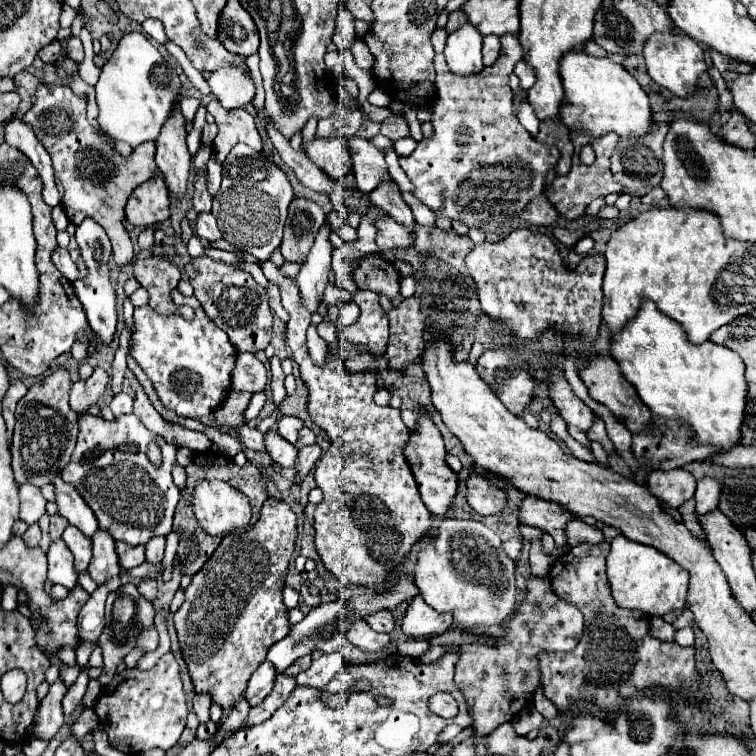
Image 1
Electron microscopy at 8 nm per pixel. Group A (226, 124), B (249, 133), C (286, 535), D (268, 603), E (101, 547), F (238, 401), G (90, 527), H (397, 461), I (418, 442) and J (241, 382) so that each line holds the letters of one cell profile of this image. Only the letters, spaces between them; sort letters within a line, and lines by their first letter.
A B
C D
E
F
G
H
I
J

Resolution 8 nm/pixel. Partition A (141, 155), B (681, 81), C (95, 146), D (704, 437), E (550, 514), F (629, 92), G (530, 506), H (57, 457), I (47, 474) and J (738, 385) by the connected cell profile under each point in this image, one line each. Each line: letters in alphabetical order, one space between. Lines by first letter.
A C
B
D J
E G
F
H I

